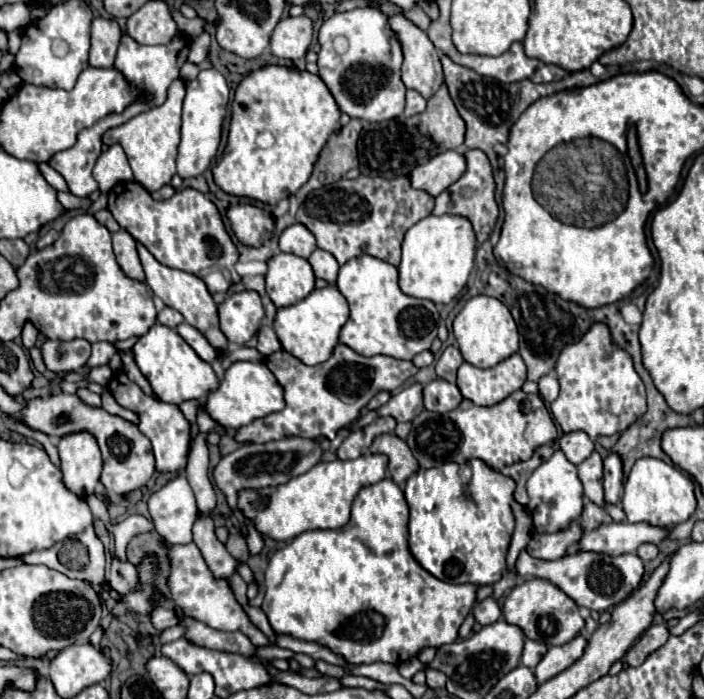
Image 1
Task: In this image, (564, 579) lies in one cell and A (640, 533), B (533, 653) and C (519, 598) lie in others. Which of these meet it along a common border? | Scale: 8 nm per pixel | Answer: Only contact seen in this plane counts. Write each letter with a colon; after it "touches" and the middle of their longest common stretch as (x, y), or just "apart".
A: touches (604, 553)
B: apart
C: touches (556, 586)

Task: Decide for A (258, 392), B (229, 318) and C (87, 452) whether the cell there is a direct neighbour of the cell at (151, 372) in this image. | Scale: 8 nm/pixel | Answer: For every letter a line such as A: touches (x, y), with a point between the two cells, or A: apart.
A: touches (213, 390)
B: apart
C: apart

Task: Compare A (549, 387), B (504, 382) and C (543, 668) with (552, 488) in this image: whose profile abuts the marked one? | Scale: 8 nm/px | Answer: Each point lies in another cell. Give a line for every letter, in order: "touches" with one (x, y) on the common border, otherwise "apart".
A: apart
B: apart
C: apart

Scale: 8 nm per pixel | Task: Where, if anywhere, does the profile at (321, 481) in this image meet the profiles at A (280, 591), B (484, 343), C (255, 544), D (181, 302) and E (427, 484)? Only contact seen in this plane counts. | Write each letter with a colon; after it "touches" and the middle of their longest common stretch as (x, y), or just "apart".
A: touches (349, 514)
B: apart
C: touches (255, 528)
D: apart
E: apart

